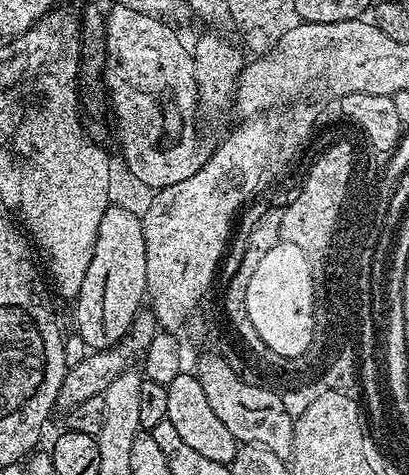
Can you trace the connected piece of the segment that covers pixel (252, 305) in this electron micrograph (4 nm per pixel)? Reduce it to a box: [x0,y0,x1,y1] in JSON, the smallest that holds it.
[246,241,310,355]

